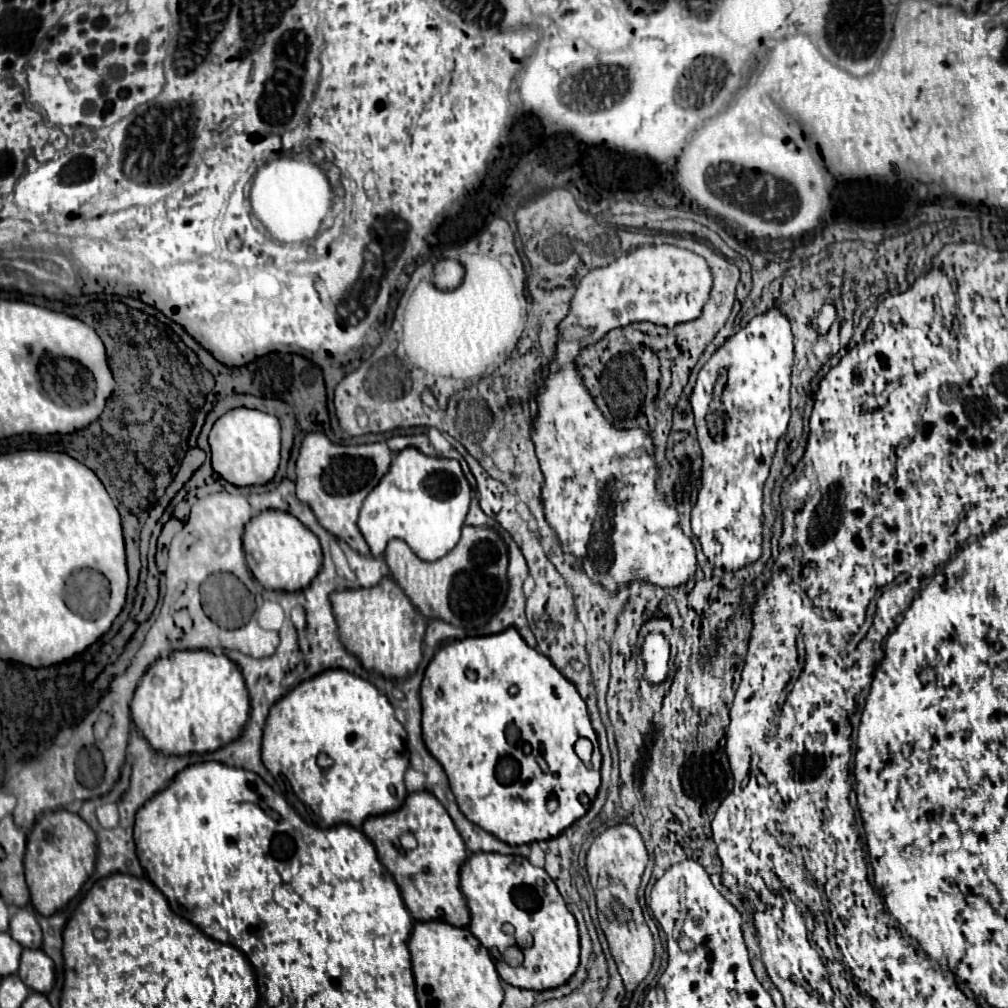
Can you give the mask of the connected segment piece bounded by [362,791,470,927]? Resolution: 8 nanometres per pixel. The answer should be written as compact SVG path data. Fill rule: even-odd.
M418 791L408 795L398 811L366 819L362 831L374 843L382 865L394 875L414 921L446 921L454 927L470 925L470 911L460 891L460 867L468 859L466 847L450 815L432 793ZM406 831L414 833L418 839L418 847L414 851L400 847L398 837Z

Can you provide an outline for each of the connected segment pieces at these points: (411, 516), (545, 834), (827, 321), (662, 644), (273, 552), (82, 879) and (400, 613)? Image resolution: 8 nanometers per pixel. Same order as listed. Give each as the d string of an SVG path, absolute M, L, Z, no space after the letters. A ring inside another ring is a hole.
M408 447L394 455L390 471L364 499L358 527L374 557L384 555L388 541L402 539L422 561L438 561L460 541L470 499L470 485L456 459L428 457Z
M510 627L502 633L496 633L496 635L466 637L462 641L452 641L448 645L444 645L434 655L430 665L426 667L420 697L422 697L422 735L424 735L424 743L426 743L428 751L444 767L444 771L448 775L448 781L450 781L450 787L452 787L452 793L456 795L456 803L458 803L460 811L466 815L466 819L470 819L472 823L476 823L478 827L482 827L484 831L492 833L494 837L498 837L500 841L504 841L508 845L530 845L534 841L554 839L554 835L560 835L564 829L568 829L572 823L576 823L576 819L586 815L586 811L590 809L590 805L592 805L592 801L598 793L598 787L600 787L600 765L602 765L602 757L598 761L598 739L596 739L596 731L592 729L592 723L590 723L590 717L588 717L588 711L586 711L586 703L582 701L576 687L566 677L562 677L562 673L550 663L550 659L540 655L536 649L528 647L526 641L518 635L518 631L514 627ZM512 683L518 685L518 695L508 695L508 687ZM580 737L590 739L592 745L594 745L592 767L588 767L574 751L574 745ZM552 797L558 801L556 811L546 809L546 803Z
M824 305L822 311L820 311L820 315L818 315L818 319L816 319L818 331L820 331L820 333L826 333L826 331L830 329L834 317L836 317L836 309L834 309L832 305Z
M648 633L640 647L644 679L650 685L670 681L670 643L662 633Z
M262 511L250 519L244 531L244 553L256 581L274 591L302 591L314 575L322 571L322 547L318 537L294 515L282 511Z
M52 811L44 813L32 831L28 833L26 845L26 883L32 895L32 907L36 913L50 917L58 909L66 907L72 897L78 895L82 885L88 881L96 865L96 835L76 813Z
M386 577L382 579L380 585L368 589L346 589L346 591L336 591L332 593L332 609L334 609L334 617L340 629L340 641L342 645L360 659L364 669L376 671L380 675L384 675L386 679L404 679L410 677L420 659L422 659L422 641L424 641L424 633L428 627L426 617L410 603L410 599L404 595L404 591L396 585L394 579Z

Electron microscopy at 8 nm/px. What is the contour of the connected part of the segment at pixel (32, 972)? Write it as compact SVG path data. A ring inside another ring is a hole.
M24 949L18 975L30 991L48 995L54 985L54 963L42 949Z

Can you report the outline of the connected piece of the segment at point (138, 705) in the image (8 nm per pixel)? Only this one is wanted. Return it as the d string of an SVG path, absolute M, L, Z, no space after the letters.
M174 651L144 673L130 703L130 713L138 731L156 751L164 755L202 755L238 739L250 717L250 697L238 665L226 655Z

